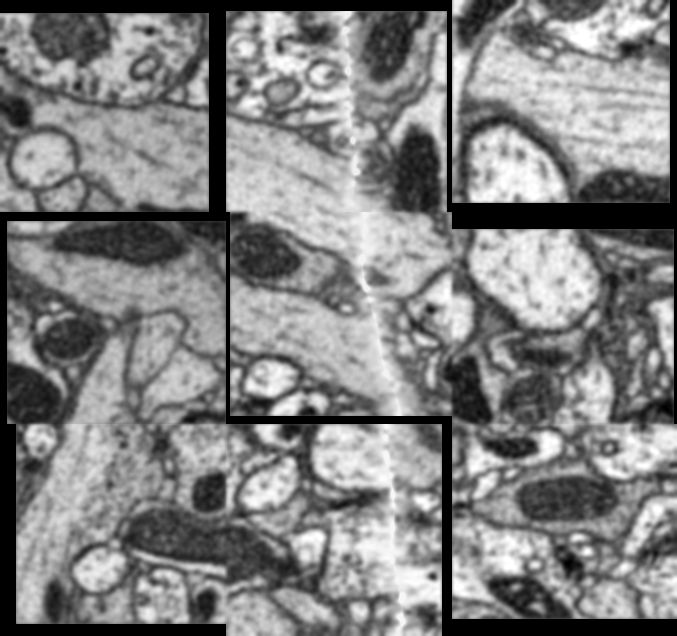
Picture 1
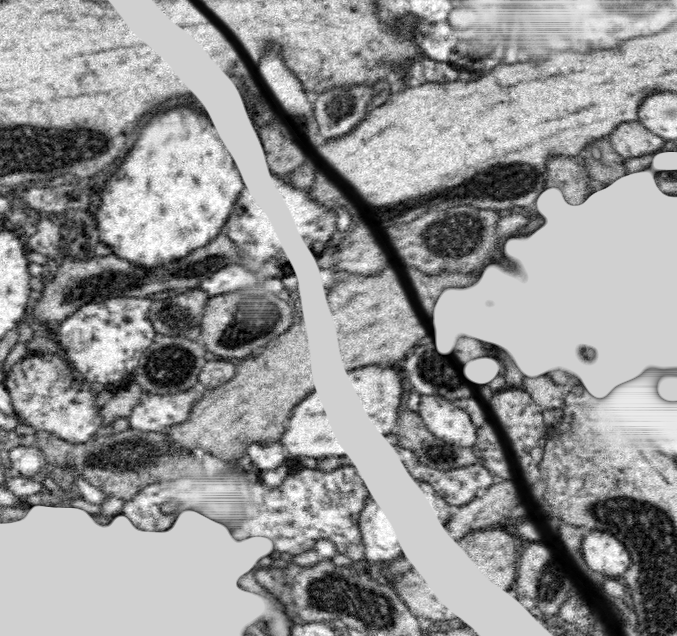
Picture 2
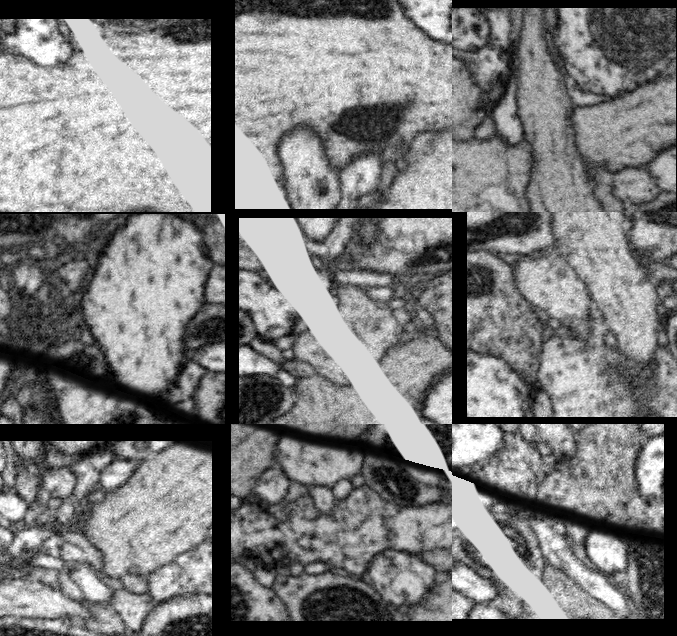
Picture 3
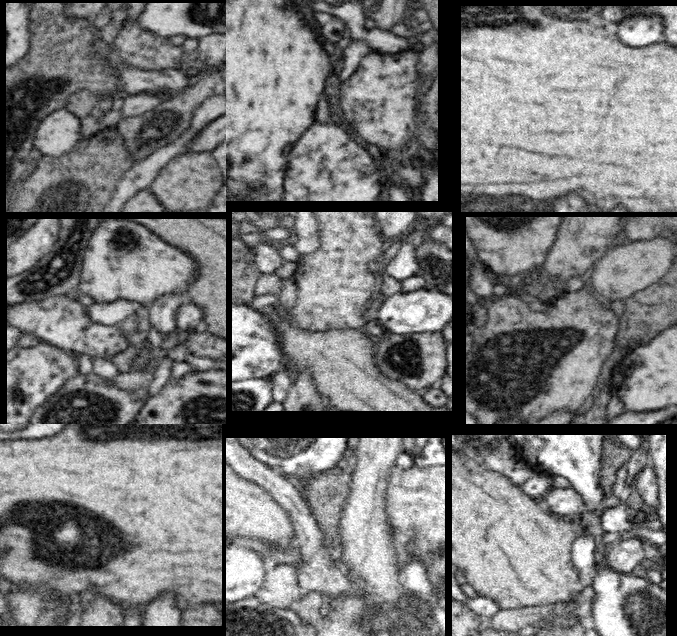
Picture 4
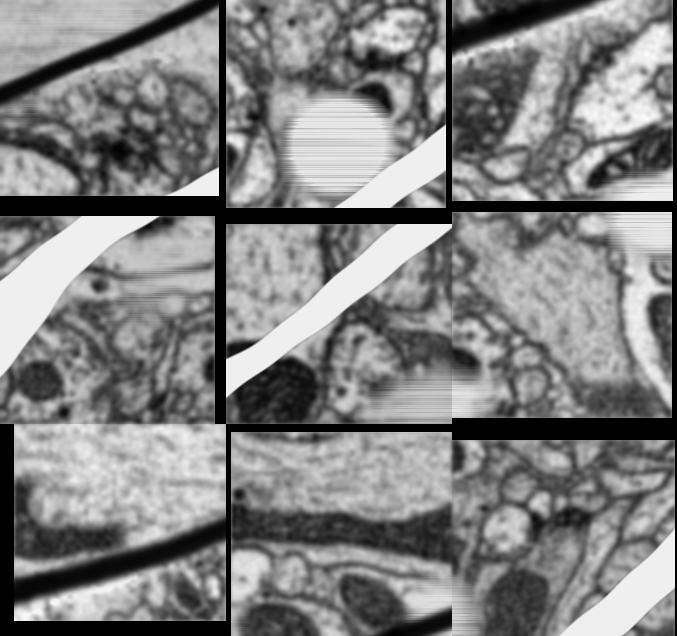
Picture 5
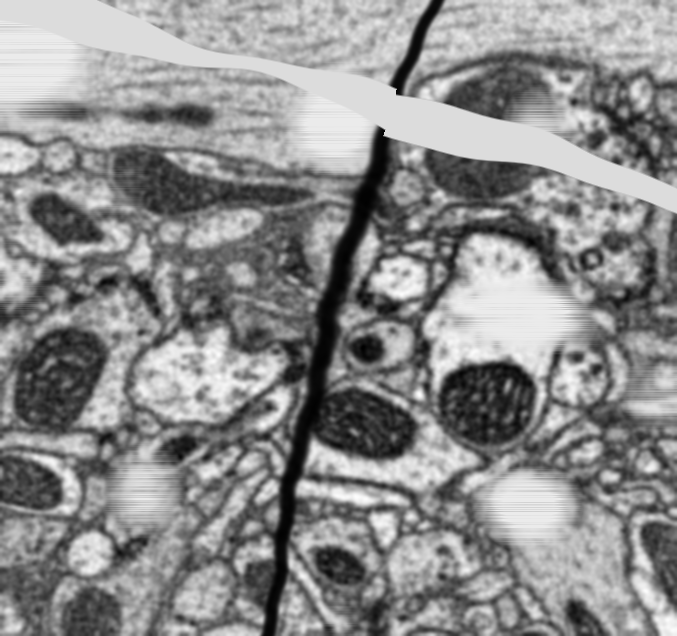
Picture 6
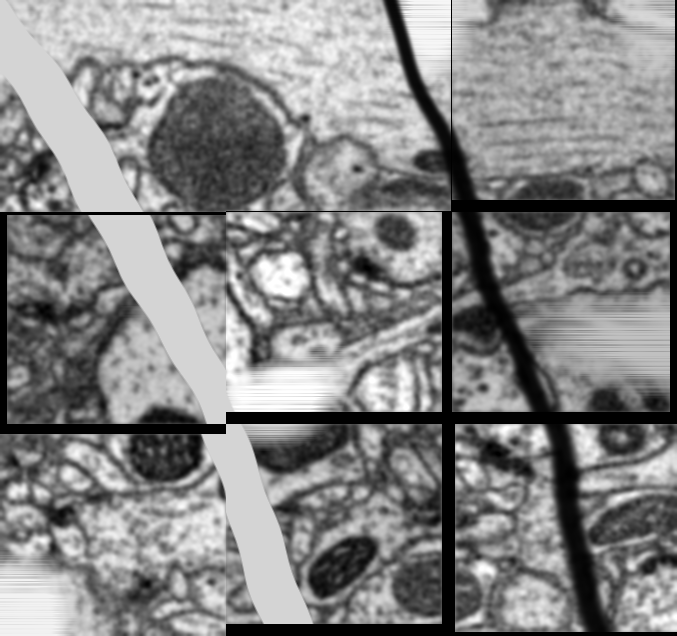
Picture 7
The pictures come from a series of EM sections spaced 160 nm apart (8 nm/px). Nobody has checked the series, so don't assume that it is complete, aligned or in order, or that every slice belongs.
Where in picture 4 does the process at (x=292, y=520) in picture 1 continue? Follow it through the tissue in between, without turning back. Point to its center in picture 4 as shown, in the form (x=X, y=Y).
(x=58, y=272)

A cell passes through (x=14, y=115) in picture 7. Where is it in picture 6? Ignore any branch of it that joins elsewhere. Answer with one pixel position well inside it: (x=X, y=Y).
(x=670, y=104)

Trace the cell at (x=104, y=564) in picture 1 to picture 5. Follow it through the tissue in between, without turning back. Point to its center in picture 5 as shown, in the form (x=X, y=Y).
(x=508, y=527)

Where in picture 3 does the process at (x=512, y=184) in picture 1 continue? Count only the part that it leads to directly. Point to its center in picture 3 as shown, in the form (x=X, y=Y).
(x=150, y=282)

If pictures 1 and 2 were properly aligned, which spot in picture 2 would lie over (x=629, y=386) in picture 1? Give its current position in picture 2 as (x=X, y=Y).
(x=68, y=310)

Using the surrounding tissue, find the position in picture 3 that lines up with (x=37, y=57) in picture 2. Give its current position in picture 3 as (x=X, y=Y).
(x=16, y=138)

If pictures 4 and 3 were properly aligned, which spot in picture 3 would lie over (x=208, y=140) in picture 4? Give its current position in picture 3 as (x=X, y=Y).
(x=444, y=564)

